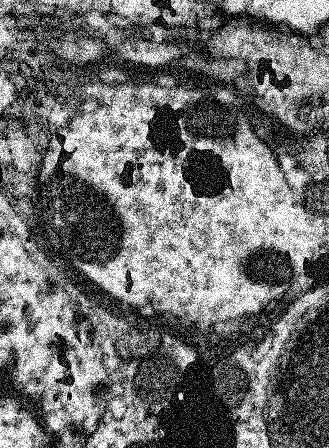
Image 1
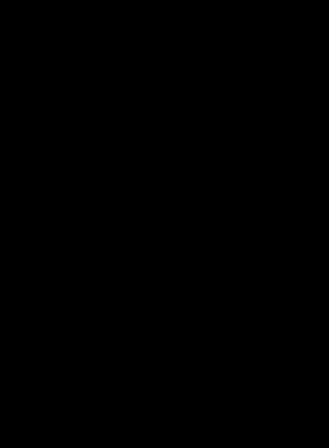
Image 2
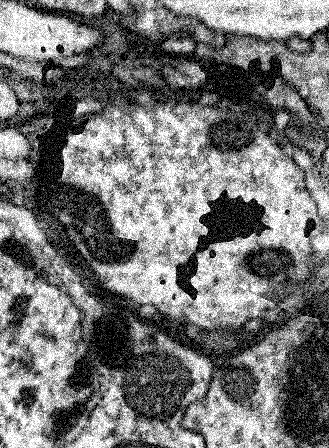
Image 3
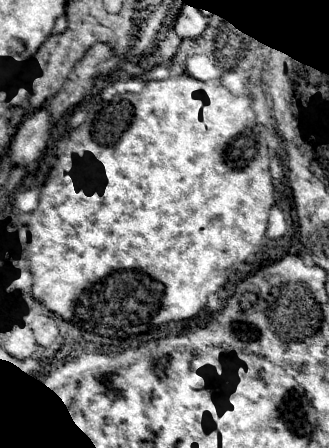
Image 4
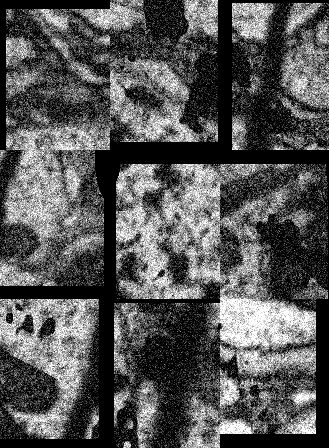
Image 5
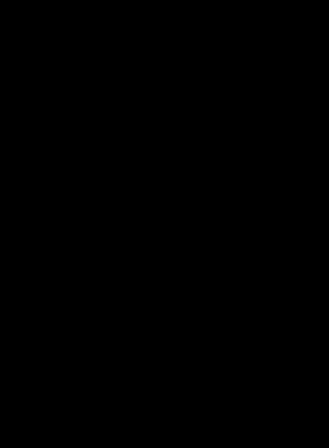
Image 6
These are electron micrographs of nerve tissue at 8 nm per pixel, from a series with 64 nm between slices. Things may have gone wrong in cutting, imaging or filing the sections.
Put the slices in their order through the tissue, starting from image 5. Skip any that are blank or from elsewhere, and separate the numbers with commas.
5, 3, 4, 1

